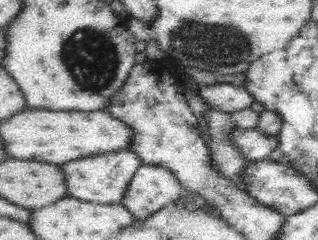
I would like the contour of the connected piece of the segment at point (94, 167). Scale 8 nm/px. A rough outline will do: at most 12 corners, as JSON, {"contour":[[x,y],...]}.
{"contour":[[128,150],[62,165],[68,194],[120,204],[143,165]]}

